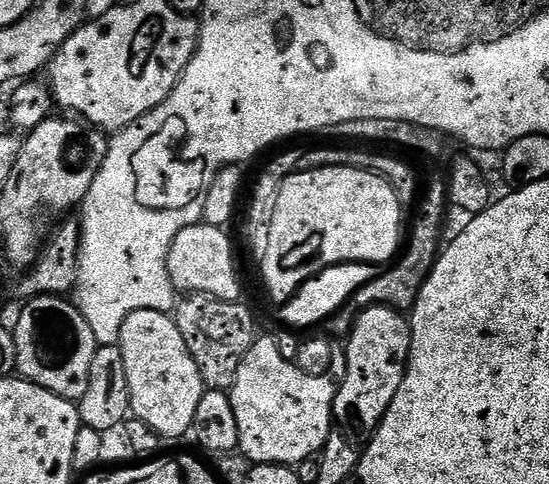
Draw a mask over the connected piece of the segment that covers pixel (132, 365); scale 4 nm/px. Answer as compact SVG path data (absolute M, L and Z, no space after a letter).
M163 311L131 313L123 321L121 341L123 369L127 369L129 410L132 418L143 421L162 440L177 439L189 435L195 421L195 409L207 390L199 365L179 333L176 318Z

